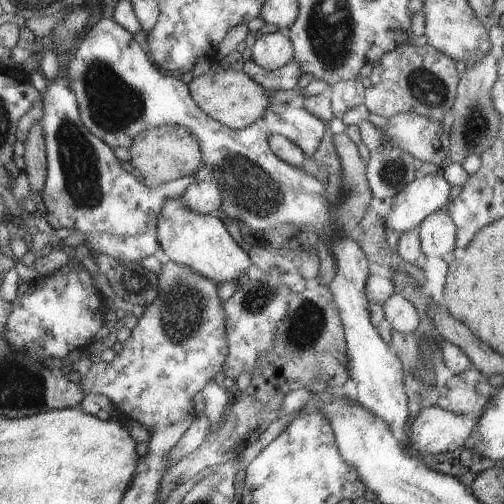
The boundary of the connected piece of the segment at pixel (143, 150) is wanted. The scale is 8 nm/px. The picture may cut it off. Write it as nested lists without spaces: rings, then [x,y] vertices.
[[[166,125],[143,131],[135,138],[133,146],[128,151],[134,173],[140,172],[144,179],[161,180],[161,183],[193,175],[203,165],[204,159],[201,143],[190,130],[179,126]]]

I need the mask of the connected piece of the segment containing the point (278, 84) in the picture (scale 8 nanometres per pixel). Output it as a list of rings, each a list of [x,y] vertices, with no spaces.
[[[250,58],[245,61],[244,67],[241,70],[256,80],[258,84],[263,85],[267,91],[293,90],[297,88],[297,84],[299,84],[299,80],[303,76],[303,68],[301,68],[301,64],[297,62],[296,58],[291,63],[274,71],[259,66]]]

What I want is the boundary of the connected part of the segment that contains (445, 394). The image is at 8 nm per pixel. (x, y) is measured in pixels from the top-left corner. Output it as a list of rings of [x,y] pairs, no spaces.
[[[474,368],[467,372],[453,375],[439,389],[439,405],[456,413],[480,411],[483,405],[491,400],[493,387],[487,377]]]

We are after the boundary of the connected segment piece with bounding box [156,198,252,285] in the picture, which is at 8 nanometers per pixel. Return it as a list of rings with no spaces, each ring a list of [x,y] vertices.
[[[183,198],[165,204],[156,231],[160,248],[171,261],[200,272],[219,285],[239,282],[252,265],[252,258],[233,240],[219,215],[195,212],[183,204]]]

